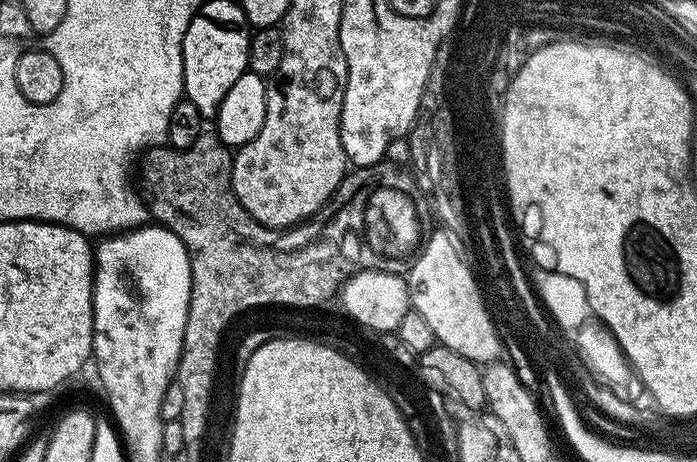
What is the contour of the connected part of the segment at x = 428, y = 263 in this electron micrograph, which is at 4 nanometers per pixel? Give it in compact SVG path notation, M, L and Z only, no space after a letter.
M439 231L423 241L418 255L411 261L412 269L406 272L411 311L426 318L430 330L434 330L443 347L462 354L462 358L470 358L475 364L487 366L501 359L501 336L484 304L477 273L467 259L464 261L460 257L461 249L454 243L453 237L447 231Z

